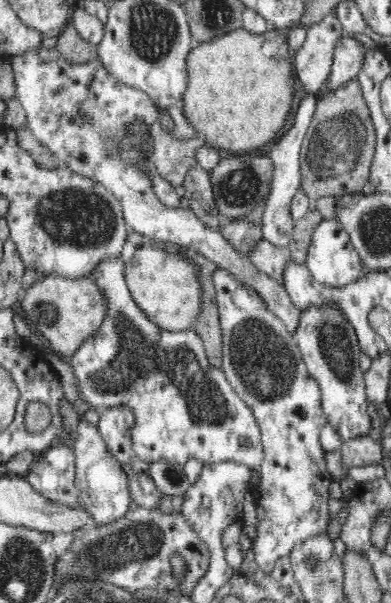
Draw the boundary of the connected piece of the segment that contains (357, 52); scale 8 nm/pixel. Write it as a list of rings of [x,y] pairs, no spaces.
[[[342,37],[335,46],[333,66],[325,86],[326,94],[340,88],[346,82],[356,79],[364,62],[367,48],[352,37]]]

